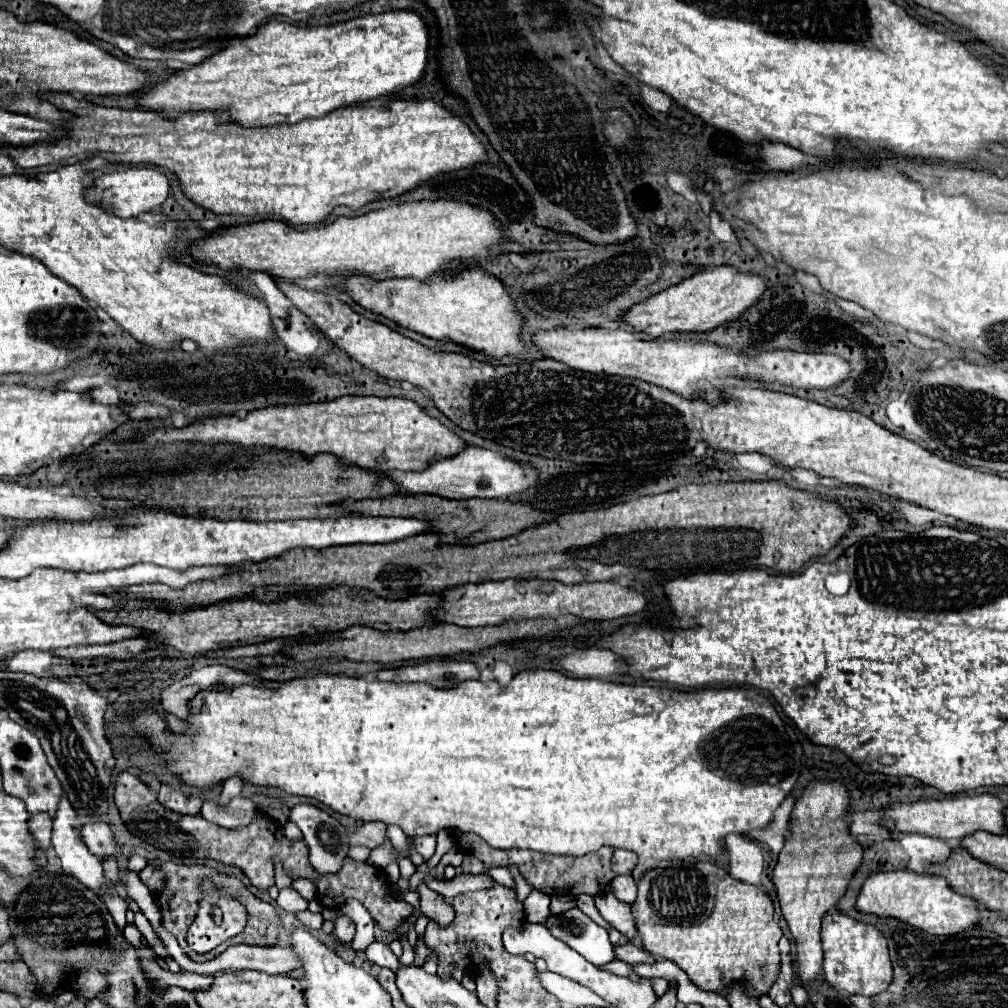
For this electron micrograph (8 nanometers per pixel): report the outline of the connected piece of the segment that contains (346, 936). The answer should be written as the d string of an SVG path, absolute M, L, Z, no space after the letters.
M338 916L338 918L334 920L334 930L332 930L332 934L334 934L340 942L344 942L344 944L352 942L352 938L354 938L354 924L352 924L352 920L346 918L346 916Z

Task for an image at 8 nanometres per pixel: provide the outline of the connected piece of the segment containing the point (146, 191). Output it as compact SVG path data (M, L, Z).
M146 166L146 168L126 168L118 172L104 174L96 180L96 184L86 192L86 200L94 202L98 200L104 204L104 208L114 210L114 214L122 218L138 216L140 212L150 212L162 206L162 202L168 198L170 192L170 180L166 174L162 174L158 168Z

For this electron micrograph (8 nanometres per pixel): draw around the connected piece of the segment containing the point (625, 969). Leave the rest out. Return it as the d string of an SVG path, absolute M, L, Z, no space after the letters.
M614 960L614 962L610 962L610 964L602 966L602 968L604 968L604 970L612 970L612 972L618 974L618 976L628 976L630 972L634 972L634 966L628 964L628 962L622 962L622 960Z

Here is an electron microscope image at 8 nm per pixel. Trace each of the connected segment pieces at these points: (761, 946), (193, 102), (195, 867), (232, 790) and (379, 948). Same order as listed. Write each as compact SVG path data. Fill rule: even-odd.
M668 860L658 868L644 872L638 880L638 898L630 904L636 920L642 948L656 958L676 962L688 978L706 992L722 992L736 980L746 980L752 996L768 992L778 976L780 950L778 940L782 936L780 926L774 922L774 904L762 886L746 884L732 878L724 868L712 862Z
M388 10L382 14L358 16L332 26L300 28L288 22L270 20L256 34L232 40L222 52L202 64L180 70L166 82L152 86L140 100L142 108L168 116L192 110L228 110L230 120L244 126L272 126L280 122L300 122L304 118L326 116L334 108L352 106L400 92L422 80L428 66L428 24L414 10Z
M164 862L160 866L160 870L166 874L166 882L164 882L164 890L158 894L158 906L160 906L160 914L162 914L162 926L164 930L168 930L180 944L180 948L196 962L204 962L210 958L210 954L198 954L194 952L188 942L186 942L186 932L190 928L190 924L194 922L194 916L196 916L196 902L198 902L198 884L202 878L212 878L214 884L222 884L222 872L216 872L214 868L210 866L202 866L202 864L174 864L174 862Z
M232 776L232 778L228 778L228 780L224 782L224 786L222 786L222 796L220 796L220 802L222 802L222 804L226 804L230 798L240 796L240 792L242 792L242 782L240 782L240 776Z
M372 942L368 948L366 948L366 958L370 960L370 964L378 964L378 966L386 966L386 968L392 968L396 970L396 956L392 954L392 950L388 948L388 944L382 944L382 942Z

